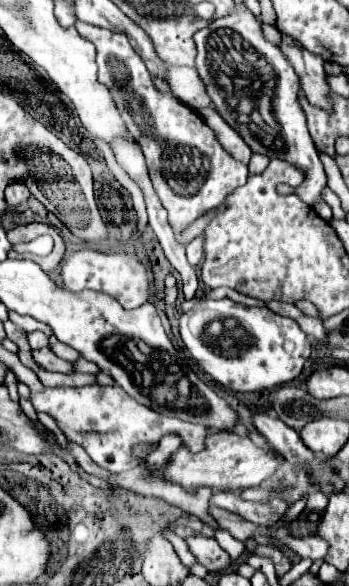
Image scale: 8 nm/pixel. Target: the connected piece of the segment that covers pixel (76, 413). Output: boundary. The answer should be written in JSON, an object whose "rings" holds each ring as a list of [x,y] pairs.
{"rings":[[[85,385],[85,387],[57,387],[45,389],[43,393],[31,393],[35,411],[45,411],[57,421],[57,427],[75,443],[79,443],[89,457],[111,473],[121,473],[135,467],[139,461],[131,455],[137,443],[157,443],[165,433],[175,431],[183,437],[183,445],[189,445],[197,453],[205,441],[207,429],[201,425],[185,423],[177,417],[165,417],[145,405],[139,405],[119,385]]]}

